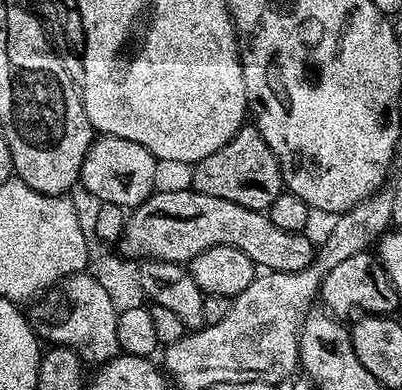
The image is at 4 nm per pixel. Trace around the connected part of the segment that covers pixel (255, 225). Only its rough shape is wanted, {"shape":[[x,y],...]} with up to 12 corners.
{"shape":[[193,187],[126,217],[121,255],[189,265],[236,246],[259,269],[300,271],[316,244],[266,212]]}

